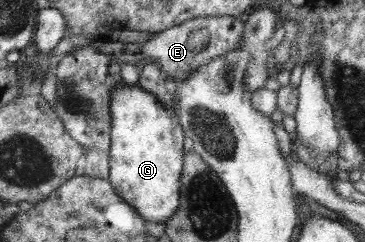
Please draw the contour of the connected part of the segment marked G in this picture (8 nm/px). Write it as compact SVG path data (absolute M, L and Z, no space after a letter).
M119 83L114 88L111 100L113 118L112 143L110 146L109 167L110 184L114 186L119 197L129 202L144 220L164 223L174 215L181 206L183 165L183 130L175 116L173 108L168 108L154 95L137 85Z

